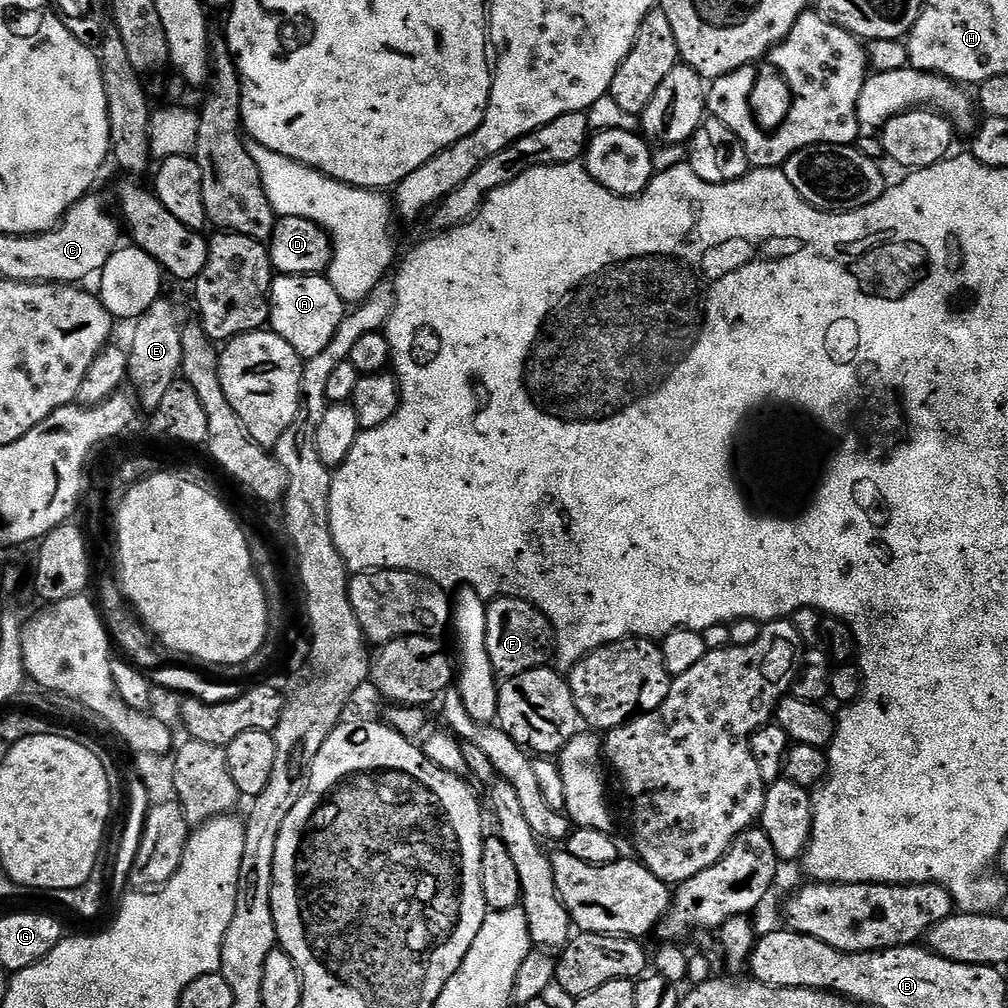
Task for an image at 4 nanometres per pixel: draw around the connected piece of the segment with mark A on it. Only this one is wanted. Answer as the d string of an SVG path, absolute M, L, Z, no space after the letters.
M327 275L315 276L281 276L272 281L272 314L271 331L277 332L298 353L301 361L314 358L314 354L322 354L330 338L338 334L338 326L345 318L345 297L334 290L331 279Z

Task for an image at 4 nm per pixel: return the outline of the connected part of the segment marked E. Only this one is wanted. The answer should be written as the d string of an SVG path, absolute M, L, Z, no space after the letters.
M161 298L135 321L132 332L132 348L128 353L128 380L136 387L135 399L139 407L155 413L159 409L166 389L181 375L182 366L182 319L180 312L167 298Z

